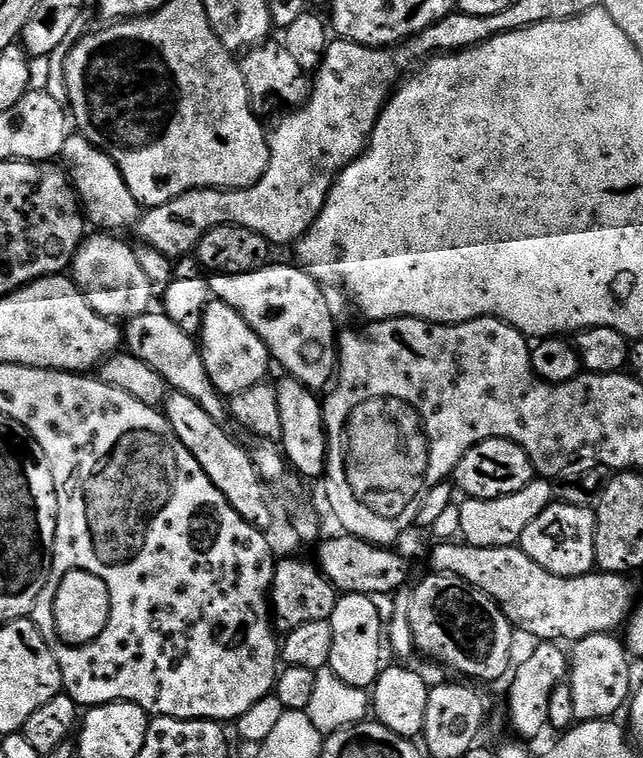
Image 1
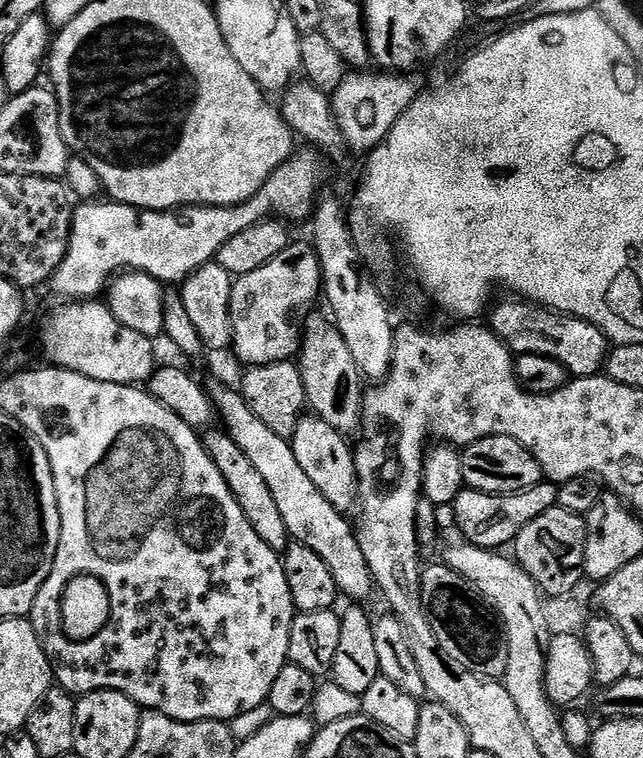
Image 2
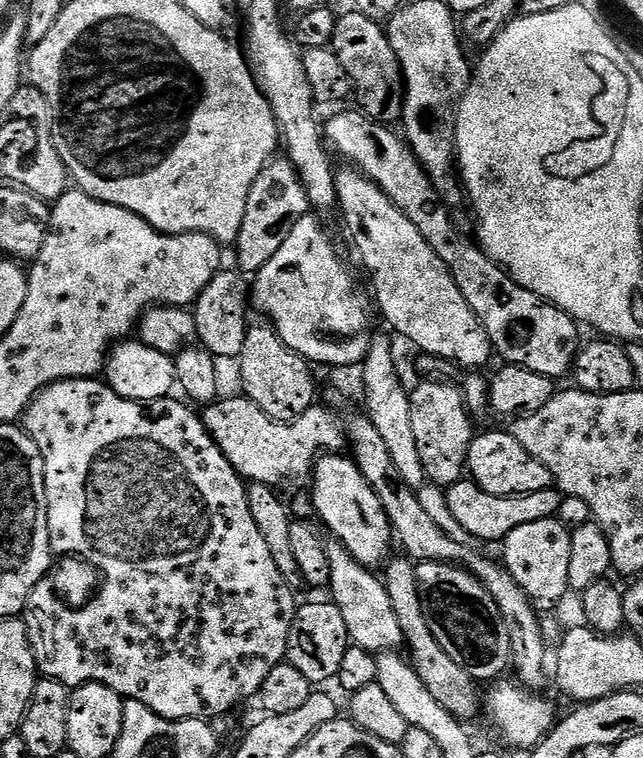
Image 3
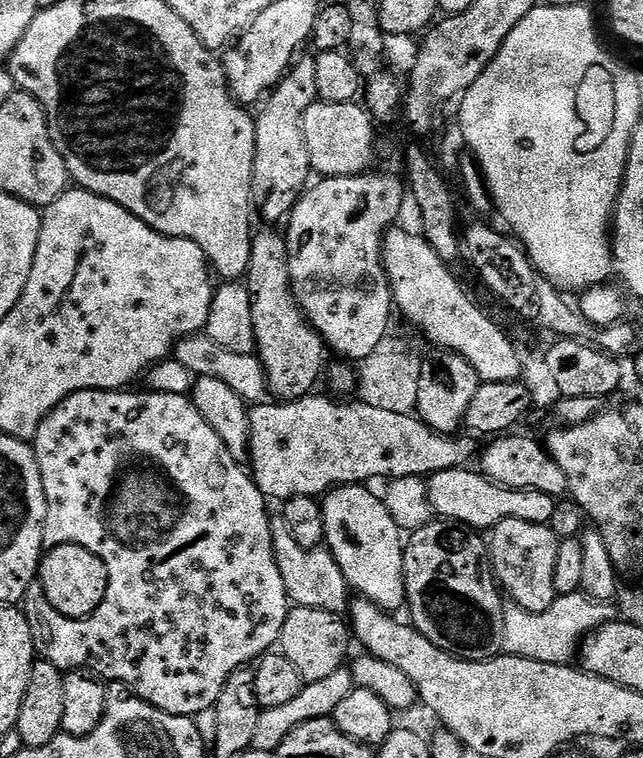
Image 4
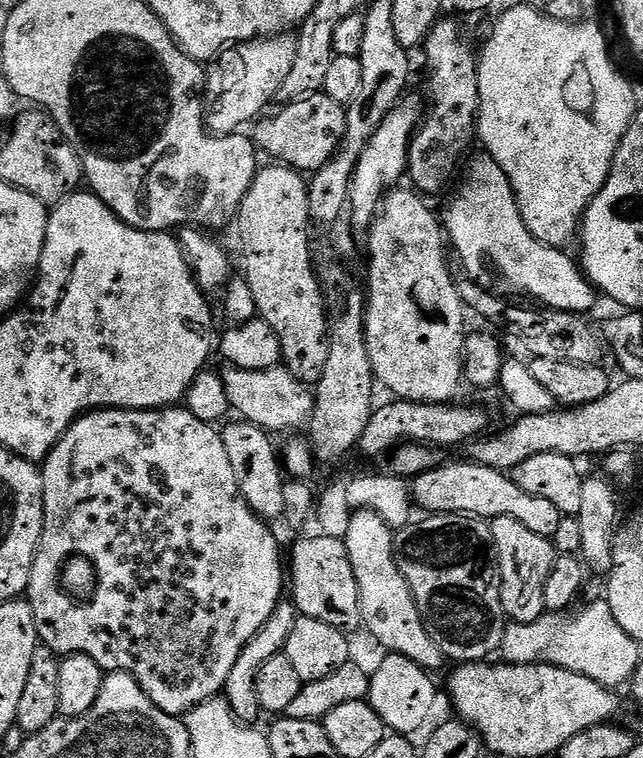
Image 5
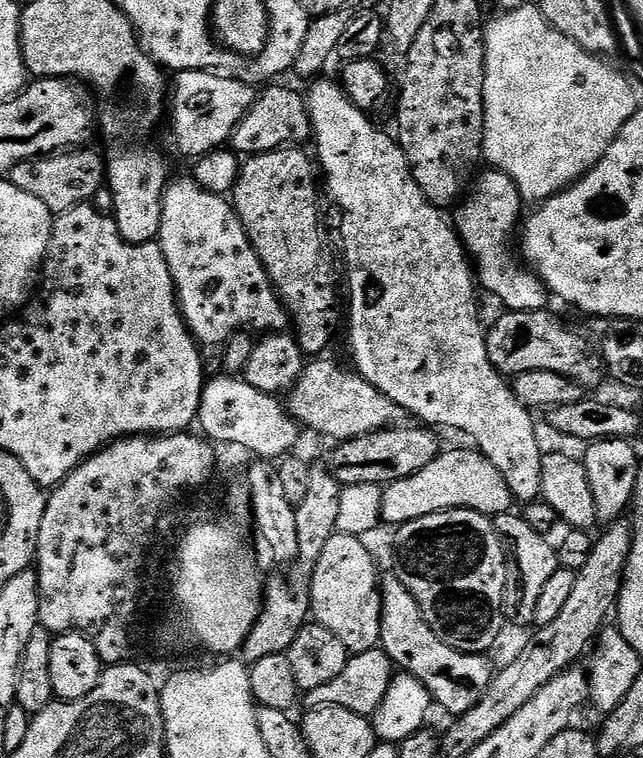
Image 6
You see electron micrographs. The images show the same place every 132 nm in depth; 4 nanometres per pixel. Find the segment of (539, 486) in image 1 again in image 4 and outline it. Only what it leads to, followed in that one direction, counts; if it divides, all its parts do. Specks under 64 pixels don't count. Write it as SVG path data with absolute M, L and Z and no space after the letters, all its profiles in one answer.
M468 466L451 468L427 477L430 506L441 521L455 522L472 530L491 530L506 518L551 525L558 503L557 497L541 492L503 488L479 471L471 472L470 469Z

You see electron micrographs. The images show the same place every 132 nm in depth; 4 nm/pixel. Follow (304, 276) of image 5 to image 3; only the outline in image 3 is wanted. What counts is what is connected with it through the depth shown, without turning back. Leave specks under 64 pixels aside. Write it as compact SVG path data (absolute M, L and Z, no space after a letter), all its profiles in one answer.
M268 322L253 323L246 334L246 346L238 357L240 380L244 383L243 395L253 400L267 416L275 420L293 420L317 403L316 380L312 377L313 365L299 356L277 334Z

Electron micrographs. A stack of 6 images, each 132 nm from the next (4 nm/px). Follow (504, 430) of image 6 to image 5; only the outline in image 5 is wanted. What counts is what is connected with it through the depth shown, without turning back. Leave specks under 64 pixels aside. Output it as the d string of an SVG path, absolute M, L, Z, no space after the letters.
M400 186L395 190L389 191L381 200L375 220L372 221L367 229L368 235L368 288L366 287L366 303L364 305L364 333L366 334L366 350L370 354L372 363L372 373L375 374L377 381L384 384L392 391L393 397L401 400L413 400L414 402L426 402L427 404L450 404L457 399L460 392L460 384L465 383L464 379L464 315L466 309L462 298L456 289L457 277L452 276L448 269L448 254L450 248L446 243L445 227L439 215L428 209L429 201L421 193L408 186Z

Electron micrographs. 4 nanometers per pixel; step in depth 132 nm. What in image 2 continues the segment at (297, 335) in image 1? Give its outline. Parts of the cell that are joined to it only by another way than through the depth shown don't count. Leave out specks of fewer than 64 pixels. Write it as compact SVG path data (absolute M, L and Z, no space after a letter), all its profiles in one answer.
M327 315L311 316L302 324L298 351L298 367L307 407L322 418L322 422L334 426L334 430L345 434L355 433L360 426L360 405L364 402L365 394L365 389L360 388L360 371L350 354L350 346L346 346L346 338L342 338L335 323Z

